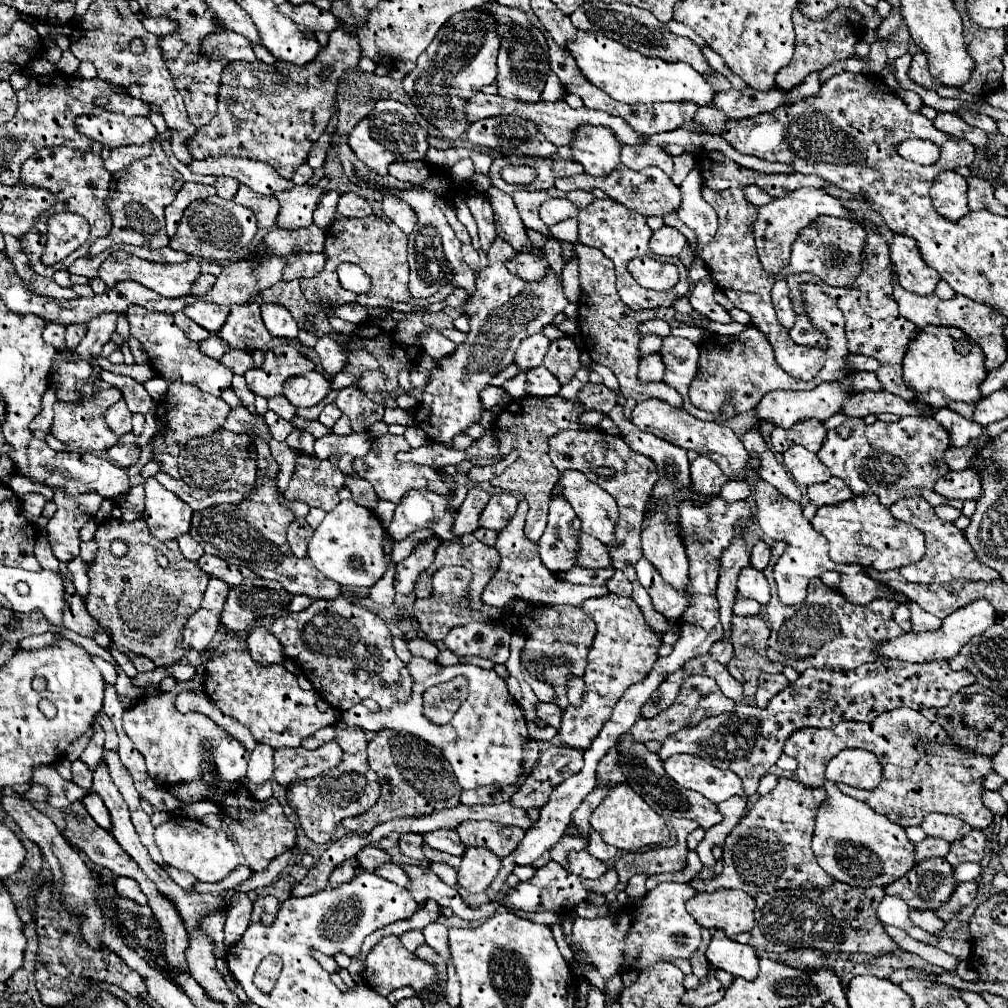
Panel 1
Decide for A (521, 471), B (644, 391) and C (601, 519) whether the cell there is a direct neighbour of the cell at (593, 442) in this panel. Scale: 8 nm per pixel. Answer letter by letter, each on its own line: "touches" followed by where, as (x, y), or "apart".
A: touches (548, 446)
B: apart
C: touches (606, 492)

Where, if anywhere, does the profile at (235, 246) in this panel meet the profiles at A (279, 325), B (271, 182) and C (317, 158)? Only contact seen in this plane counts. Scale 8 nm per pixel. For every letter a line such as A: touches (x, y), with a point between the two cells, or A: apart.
A: apart
B: apart
C: apart

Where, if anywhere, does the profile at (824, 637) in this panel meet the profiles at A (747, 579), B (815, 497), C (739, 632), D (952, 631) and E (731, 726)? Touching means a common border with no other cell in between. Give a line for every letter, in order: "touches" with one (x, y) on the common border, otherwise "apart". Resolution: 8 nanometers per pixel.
A: touches (769, 587)
B: apart
C: touches (766, 651)
D: touches (886, 642)
E: touches (842, 670)

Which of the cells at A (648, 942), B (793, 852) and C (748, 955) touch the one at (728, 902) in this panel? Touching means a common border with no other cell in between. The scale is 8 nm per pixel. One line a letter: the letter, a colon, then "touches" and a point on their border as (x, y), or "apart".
A: touches (690, 913)
B: touches (728, 888)
C: touches (725, 933)

